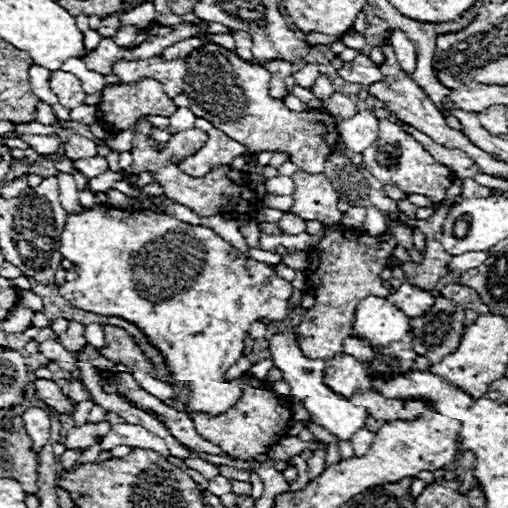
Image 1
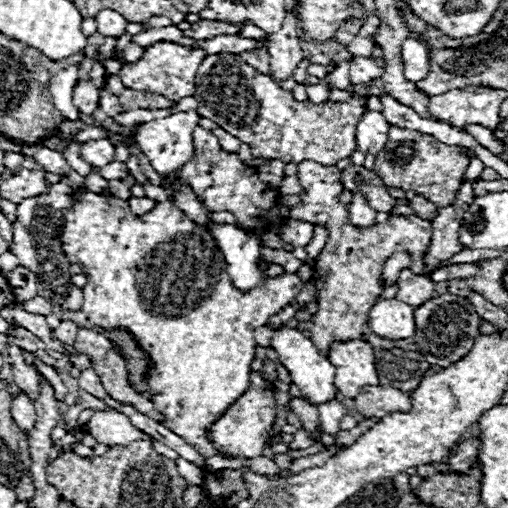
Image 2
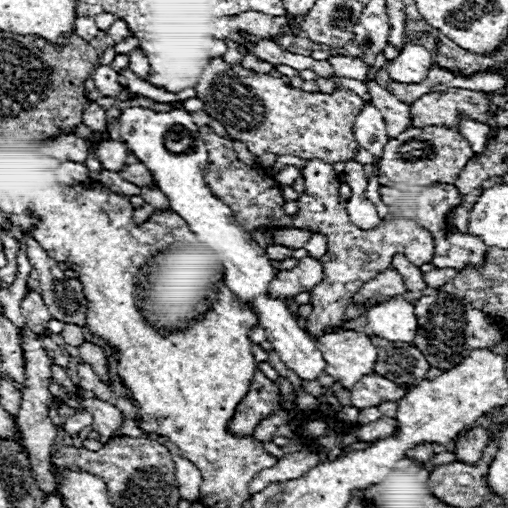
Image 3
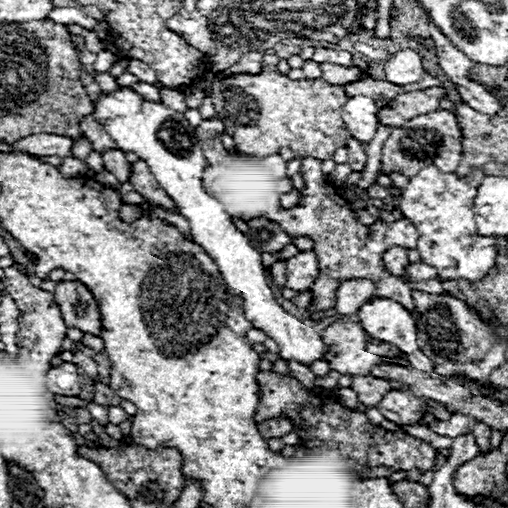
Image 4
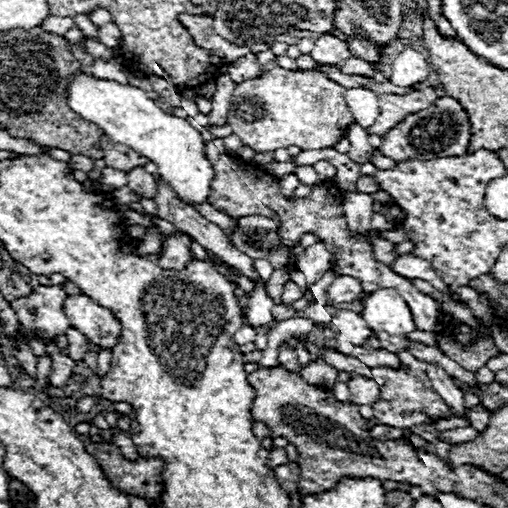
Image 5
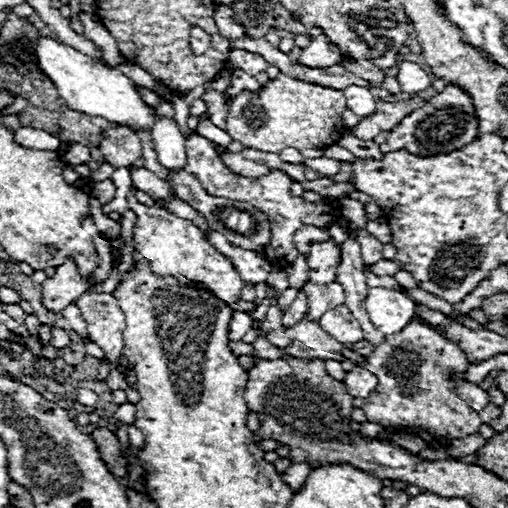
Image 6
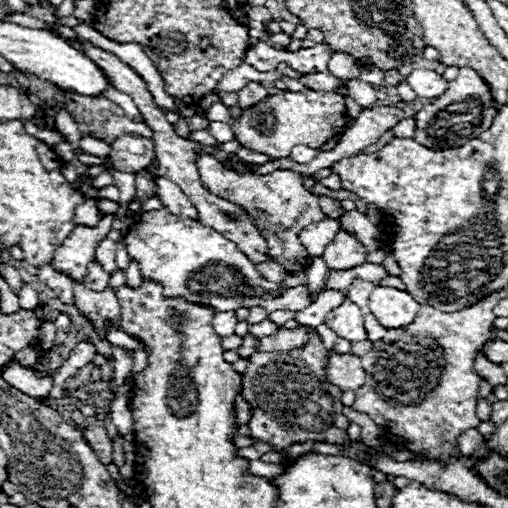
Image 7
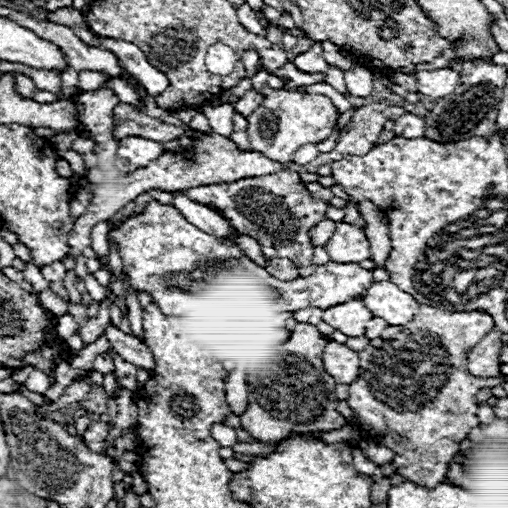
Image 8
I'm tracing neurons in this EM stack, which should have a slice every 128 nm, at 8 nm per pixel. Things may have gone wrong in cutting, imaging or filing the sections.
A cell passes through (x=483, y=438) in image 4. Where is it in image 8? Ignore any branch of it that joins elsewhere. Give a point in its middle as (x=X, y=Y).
(x=506, y=409)

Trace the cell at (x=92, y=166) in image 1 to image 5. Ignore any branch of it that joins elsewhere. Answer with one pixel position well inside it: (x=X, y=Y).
(x=170, y=209)

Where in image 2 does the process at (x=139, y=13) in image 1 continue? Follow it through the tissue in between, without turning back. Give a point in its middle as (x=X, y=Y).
(x=110, y=24)

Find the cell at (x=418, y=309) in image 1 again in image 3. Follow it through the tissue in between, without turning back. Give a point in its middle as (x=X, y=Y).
(x=413, y=277)

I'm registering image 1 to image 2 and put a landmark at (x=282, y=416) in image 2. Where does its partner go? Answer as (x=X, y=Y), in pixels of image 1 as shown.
(x=291, y=418)

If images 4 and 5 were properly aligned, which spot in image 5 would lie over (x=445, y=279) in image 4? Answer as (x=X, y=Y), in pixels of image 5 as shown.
(x=449, y=275)

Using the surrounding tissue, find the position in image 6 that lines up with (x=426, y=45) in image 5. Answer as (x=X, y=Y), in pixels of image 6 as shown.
(x=424, y=49)

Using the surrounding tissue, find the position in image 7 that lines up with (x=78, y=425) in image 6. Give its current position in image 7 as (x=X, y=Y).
(x=72, y=422)

